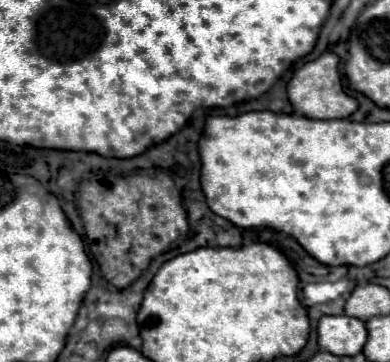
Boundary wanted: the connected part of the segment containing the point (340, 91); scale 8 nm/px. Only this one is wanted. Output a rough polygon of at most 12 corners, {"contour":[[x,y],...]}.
{"contour":[[327,51],[295,71],[287,97],[309,119],[357,111]]}

